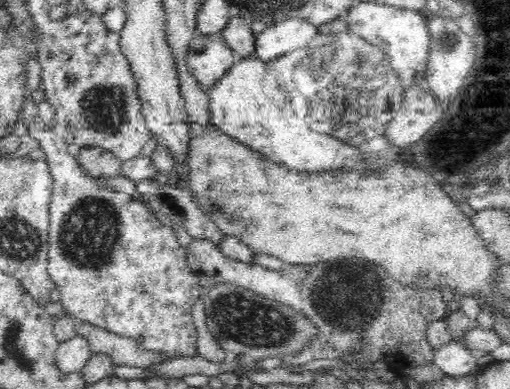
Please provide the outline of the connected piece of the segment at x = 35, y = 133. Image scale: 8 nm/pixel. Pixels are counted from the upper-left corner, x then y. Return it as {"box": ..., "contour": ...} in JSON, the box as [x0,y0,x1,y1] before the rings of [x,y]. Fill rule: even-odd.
{"box":[20,84,203,358],"contour":[[[24,84],[23,108],[20,112],[26,123],[26,130],[37,142],[38,148],[45,153],[47,164],[49,165],[51,176],[53,177],[53,194],[49,206],[49,275],[55,282],[57,289],[61,292],[60,301],[66,313],[75,316],[78,323],[89,323],[99,328],[105,328],[110,332],[136,338],[142,342],[144,348],[154,350],[154,352],[167,353],[169,358],[188,357],[197,354],[198,331],[196,330],[194,320],[192,319],[193,306],[199,300],[199,295],[203,286],[200,284],[198,276],[192,272],[185,256],[185,248],[181,246],[179,238],[175,237],[175,232],[171,226],[165,226],[161,220],[157,219],[151,209],[145,203],[136,200],[131,194],[115,191],[109,185],[99,183],[97,179],[85,172],[78,160],[71,156],[67,151],[67,143],[52,129],[47,129],[47,122],[39,114],[39,102],[33,100],[33,90],[29,89],[29,84]]]}

